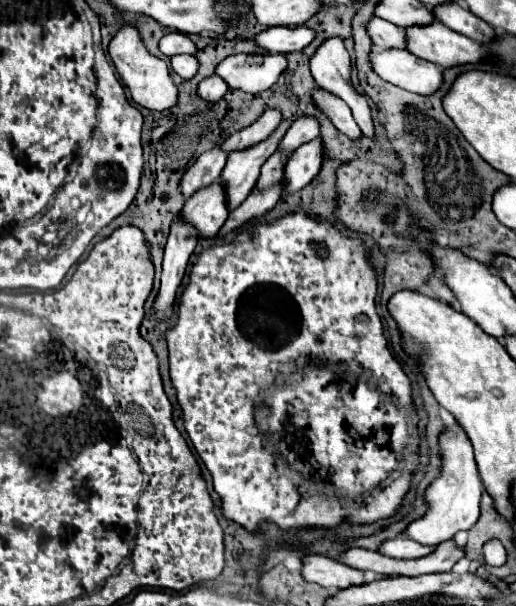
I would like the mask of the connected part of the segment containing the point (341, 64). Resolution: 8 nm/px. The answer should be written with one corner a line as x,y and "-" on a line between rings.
338,37
326,39
326,41
320,45
320,49
314,53
314,57
310,59
310,69
312,69
312,75
314,75
316,83
318,83
322,89
334,93
336,97
340,97
342,101
348,103
348,107
352,109
354,119
356,119
358,127
362,129
362,133
374,141
374,139
376,139
376,133
374,133
374,123
372,123
370,105
368,105
368,101
366,101
360,93
356,93
356,89
354,89
354,85
352,85
352,79
350,79
352,59
350,59
350,53
346,51
342,39
338,39

